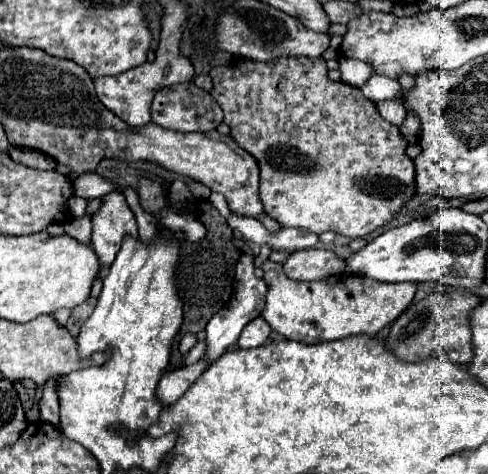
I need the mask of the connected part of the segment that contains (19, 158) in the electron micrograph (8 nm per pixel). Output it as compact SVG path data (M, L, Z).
M9 147L9 157L17 163L23 163L33 169L55 169L55 161L49 159L47 155L33 151L33 149L23 149L23 147Z

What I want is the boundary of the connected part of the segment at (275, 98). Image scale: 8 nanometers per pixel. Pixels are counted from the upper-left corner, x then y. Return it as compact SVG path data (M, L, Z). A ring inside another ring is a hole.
M279 57L267 63L261 61L237 61L231 65L219 65L215 67L211 73L213 79L213 91L211 95L215 97L215 101L221 105L225 119L223 123L227 123L231 127L231 137L235 137L235 143L245 149L247 153L251 153L261 169L261 183L259 183L259 197L263 203L265 213L277 221L281 227L297 227L297 229L305 229L311 233L325 233L325 231L333 231L345 237L365 237L365 233L369 235L371 231L375 231L377 227L381 227L383 223L387 223L405 201L409 201L415 193L415 167L413 161L407 157L405 149L407 143L399 133L397 125L387 123L373 101L365 99L363 93L357 87L351 87L347 83L335 83L327 79L327 67L325 61L319 59L311 59L311 57Z

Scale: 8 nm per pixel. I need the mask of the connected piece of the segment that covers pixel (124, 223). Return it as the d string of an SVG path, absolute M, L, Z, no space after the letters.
M107 193L101 199L99 211L93 215L91 239L91 245L105 267L113 263L125 235L137 235L135 215L129 209L123 193Z

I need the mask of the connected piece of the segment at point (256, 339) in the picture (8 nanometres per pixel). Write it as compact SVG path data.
M261 317L253 319L243 331L241 331L241 337L239 337L239 343L237 347L241 349L253 349L253 347L261 347L267 343L271 335L271 329L269 329L269 323Z

